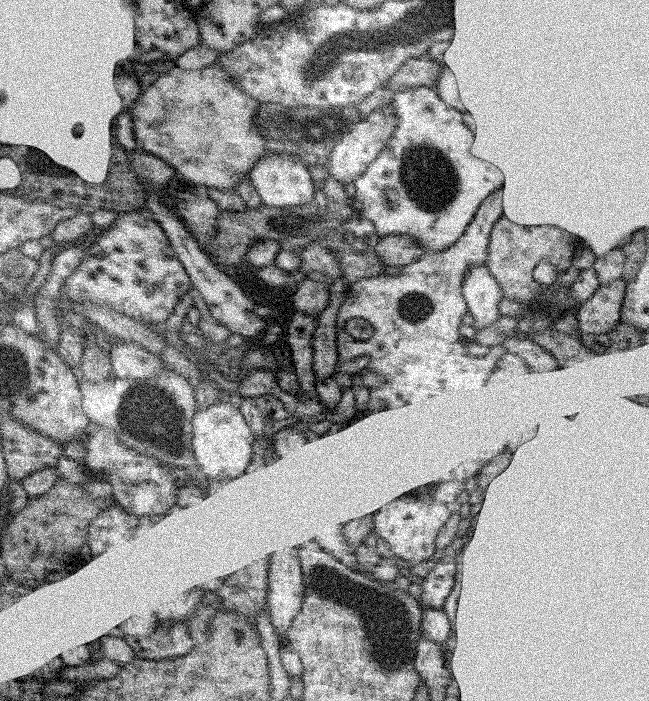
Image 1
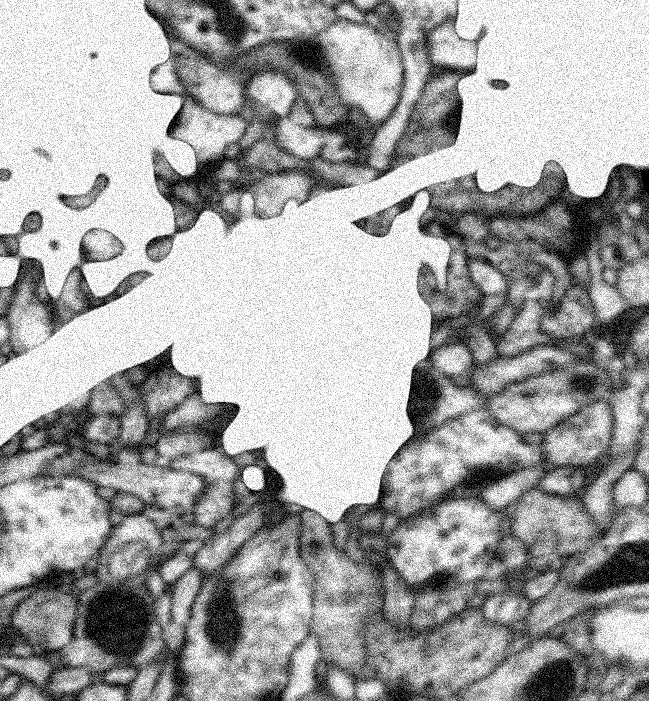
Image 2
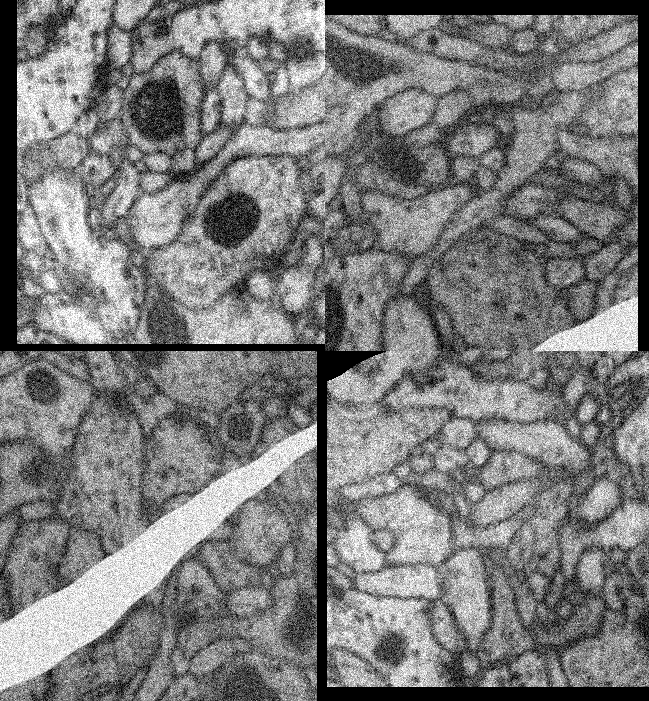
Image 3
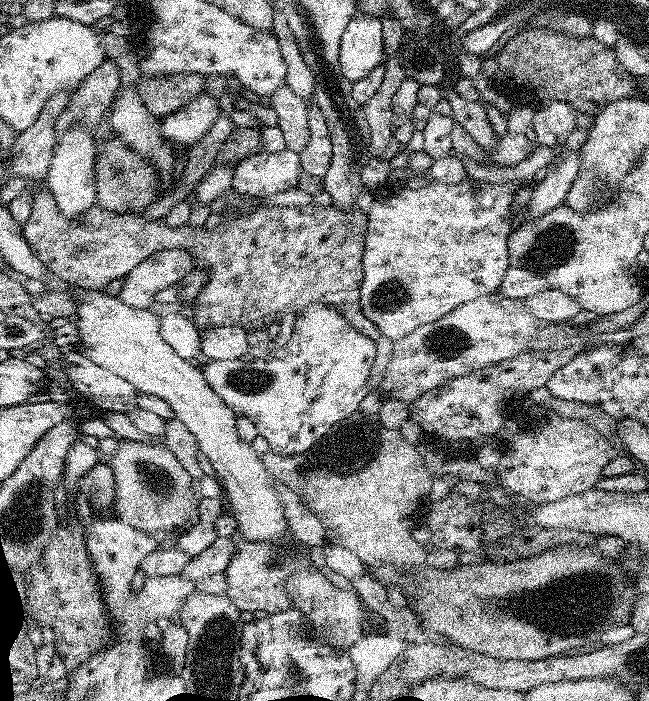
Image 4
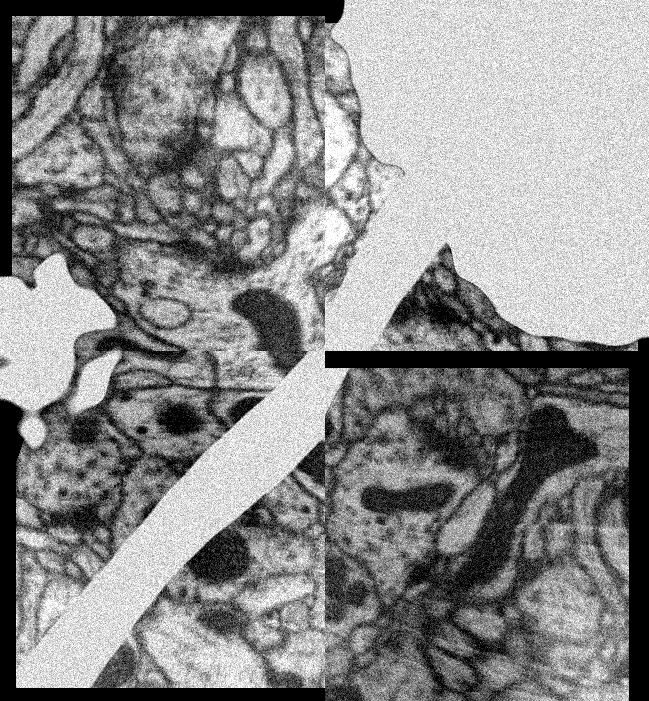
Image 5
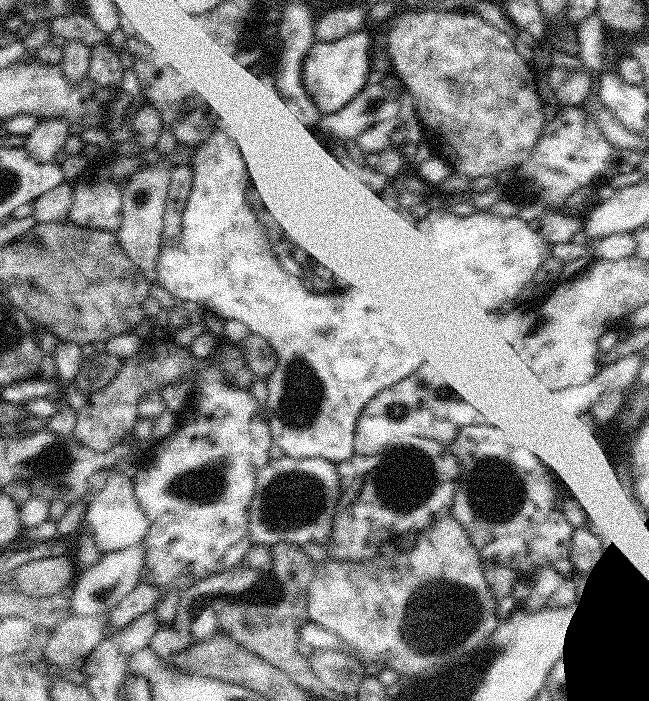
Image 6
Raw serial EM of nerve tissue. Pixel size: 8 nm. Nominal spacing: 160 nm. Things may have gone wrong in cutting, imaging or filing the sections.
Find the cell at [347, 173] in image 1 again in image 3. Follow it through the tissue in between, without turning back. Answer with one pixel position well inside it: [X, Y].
[358, 677]

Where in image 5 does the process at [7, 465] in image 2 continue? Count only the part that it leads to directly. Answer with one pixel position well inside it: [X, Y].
[386, 503]

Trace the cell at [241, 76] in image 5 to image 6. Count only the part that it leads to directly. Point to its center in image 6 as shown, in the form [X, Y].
[336, 70]

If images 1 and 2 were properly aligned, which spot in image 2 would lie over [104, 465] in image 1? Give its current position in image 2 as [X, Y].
[475, 461]

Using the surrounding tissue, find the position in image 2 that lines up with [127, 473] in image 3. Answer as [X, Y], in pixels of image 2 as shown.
[443, 470]

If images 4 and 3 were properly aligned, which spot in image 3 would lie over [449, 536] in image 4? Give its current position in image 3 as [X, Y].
[270, 415]

